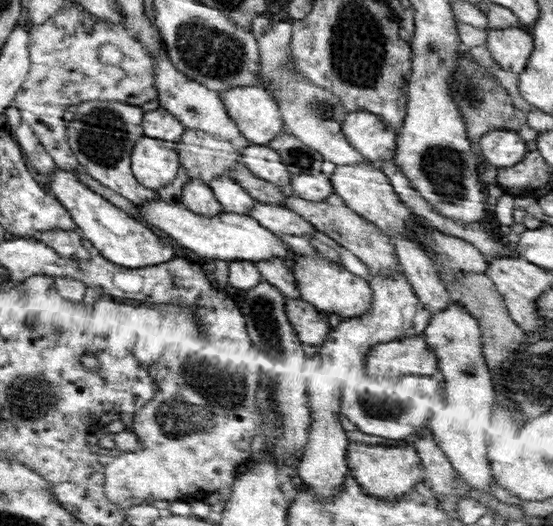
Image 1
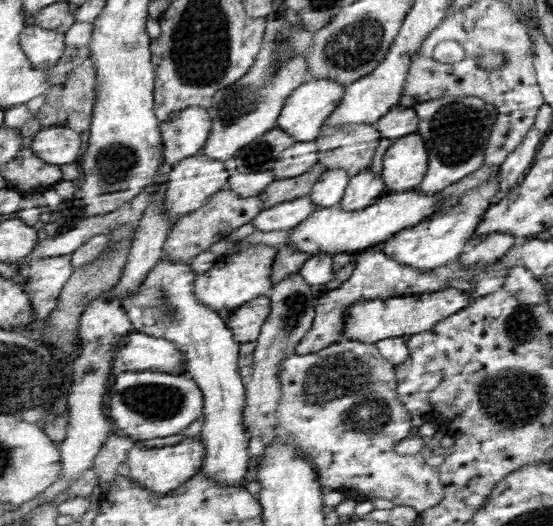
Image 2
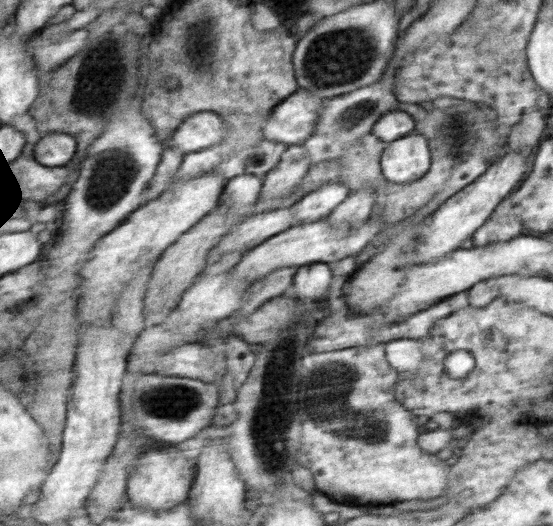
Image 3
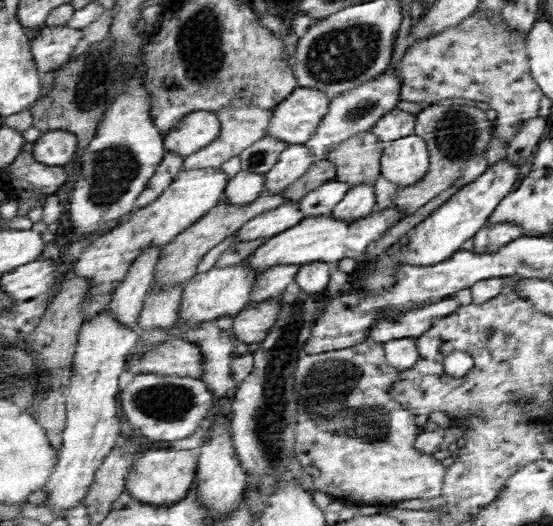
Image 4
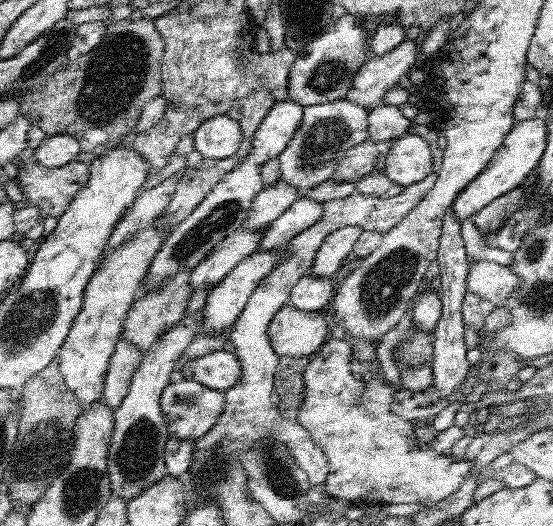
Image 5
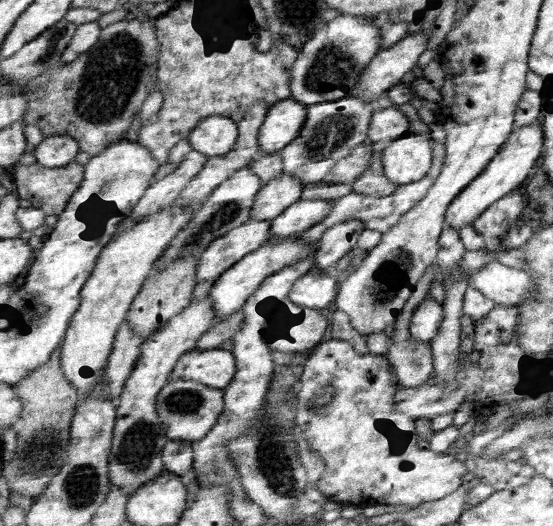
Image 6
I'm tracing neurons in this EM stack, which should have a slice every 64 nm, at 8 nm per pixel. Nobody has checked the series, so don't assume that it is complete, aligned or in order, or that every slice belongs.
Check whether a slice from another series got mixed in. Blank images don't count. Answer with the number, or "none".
none

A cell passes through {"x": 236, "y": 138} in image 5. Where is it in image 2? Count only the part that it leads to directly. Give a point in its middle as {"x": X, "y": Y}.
{"x": 187, "y": 133}

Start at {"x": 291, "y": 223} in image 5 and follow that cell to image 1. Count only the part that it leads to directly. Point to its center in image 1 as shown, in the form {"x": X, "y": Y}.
{"x": 232, "y": 200}

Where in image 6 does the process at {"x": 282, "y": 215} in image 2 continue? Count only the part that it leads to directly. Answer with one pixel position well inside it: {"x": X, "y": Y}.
{"x": 222, "y": 254}

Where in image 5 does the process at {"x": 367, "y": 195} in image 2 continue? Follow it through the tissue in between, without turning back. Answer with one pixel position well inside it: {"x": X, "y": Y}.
{"x": 329, "y": 262}

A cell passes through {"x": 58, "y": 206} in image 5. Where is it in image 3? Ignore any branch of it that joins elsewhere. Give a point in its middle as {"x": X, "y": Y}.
{"x": 26, "y": 179}

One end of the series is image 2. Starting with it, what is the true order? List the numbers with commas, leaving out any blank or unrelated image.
2, 1, 4, 3, 6, 5

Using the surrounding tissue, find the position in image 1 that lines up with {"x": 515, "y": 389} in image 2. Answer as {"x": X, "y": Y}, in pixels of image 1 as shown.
{"x": 31, "y": 387}

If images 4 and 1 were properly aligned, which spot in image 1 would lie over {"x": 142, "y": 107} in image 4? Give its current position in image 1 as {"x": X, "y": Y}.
{"x": 416, "y": 109}

